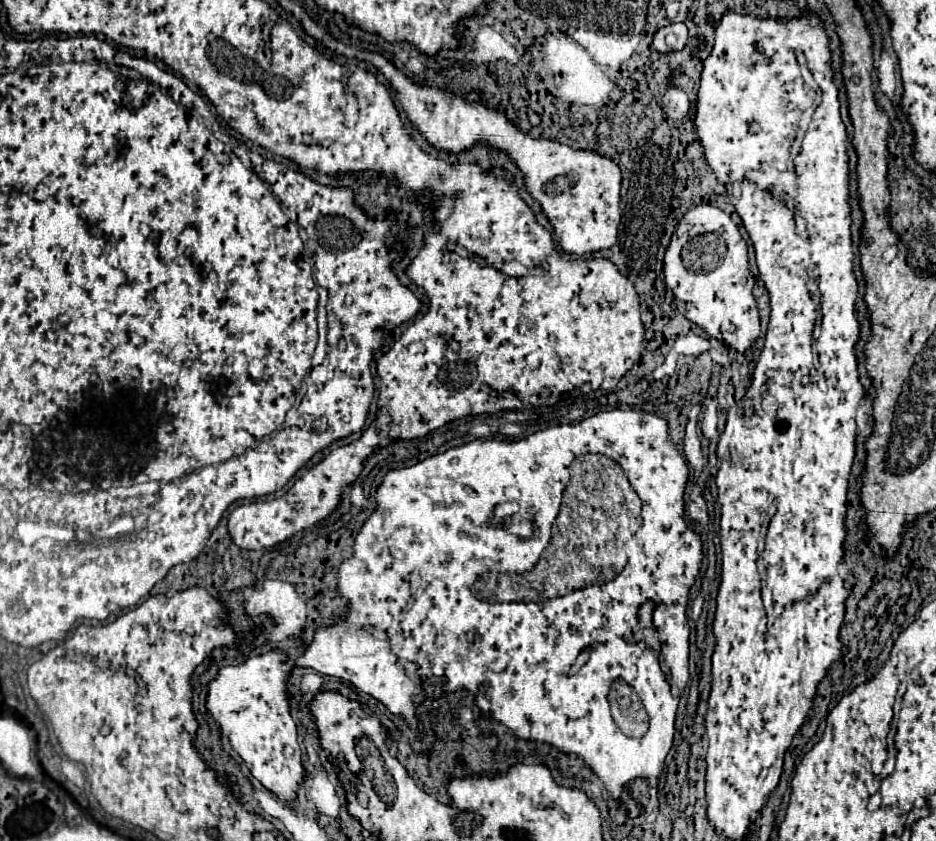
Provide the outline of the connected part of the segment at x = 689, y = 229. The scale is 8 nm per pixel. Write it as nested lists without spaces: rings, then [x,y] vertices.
[[[694,205],[678,221],[664,257],[666,287],[672,289],[684,317],[718,341],[744,353],[760,335],[758,307],[752,295],[754,277],[748,265],[748,247],[738,225],[720,207]]]

